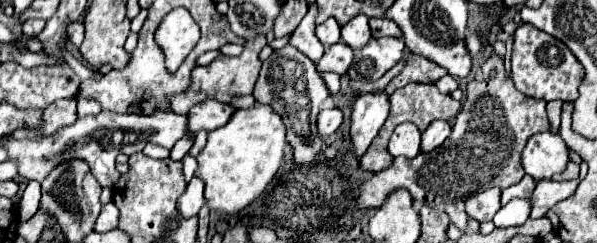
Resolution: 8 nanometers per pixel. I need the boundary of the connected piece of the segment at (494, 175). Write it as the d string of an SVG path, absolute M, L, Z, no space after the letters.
M493 53L481 67L481 81L467 85L463 109L455 119L449 141L431 153L419 153L415 159L395 157L389 169L375 173L373 179L363 183L357 205L363 209L381 207L393 189L407 189L415 201L437 207L465 201L481 189L511 187L525 175L525 169L521 169L521 149L525 149L525 141L549 129L551 123L545 113L545 101L525 97L517 91L511 79L505 77L503 59Z

